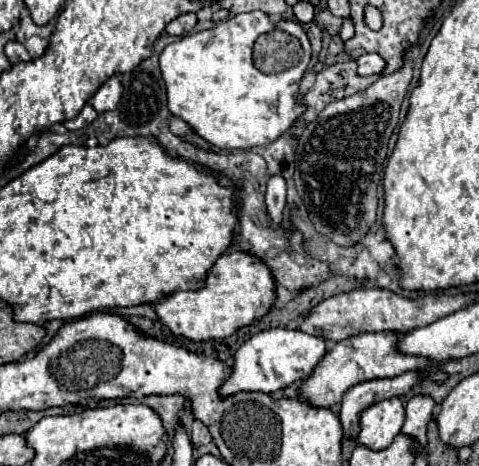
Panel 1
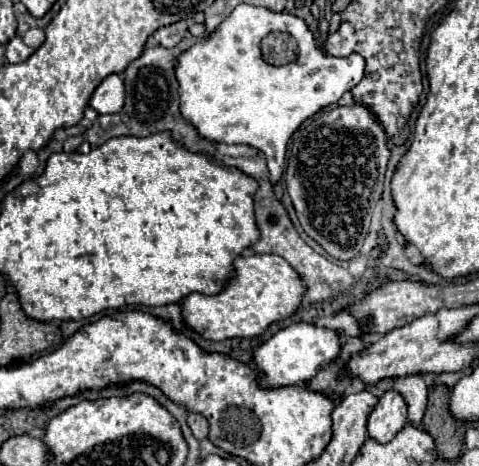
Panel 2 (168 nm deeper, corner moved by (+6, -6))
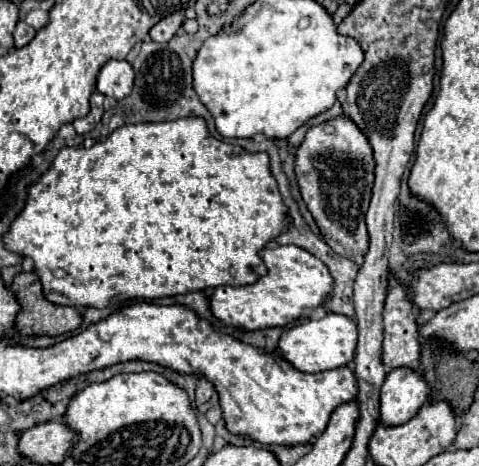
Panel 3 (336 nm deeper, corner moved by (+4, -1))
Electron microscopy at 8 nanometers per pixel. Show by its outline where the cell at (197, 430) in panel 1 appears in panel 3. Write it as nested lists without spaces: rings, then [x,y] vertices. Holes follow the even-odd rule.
[[[199,377],[199,383],[197,383],[197,391],[195,391],[195,405],[199,411],[207,411],[211,409],[213,405],[219,403],[219,395],[217,395],[217,389],[213,387],[211,381],[207,381],[205,377]]]

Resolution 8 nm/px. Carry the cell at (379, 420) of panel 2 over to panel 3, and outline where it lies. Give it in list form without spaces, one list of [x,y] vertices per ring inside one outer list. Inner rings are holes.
[[[409,367],[393,369],[381,387],[381,423],[407,423],[429,401],[429,395],[431,387],[419,371]]]

